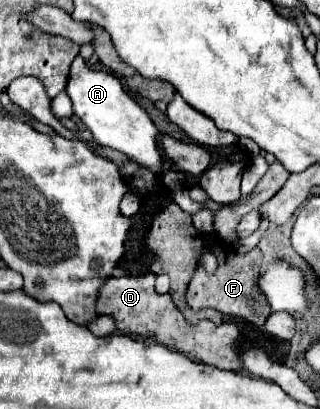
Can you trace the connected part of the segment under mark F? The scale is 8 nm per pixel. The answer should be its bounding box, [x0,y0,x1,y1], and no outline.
[187,237,271,327]

